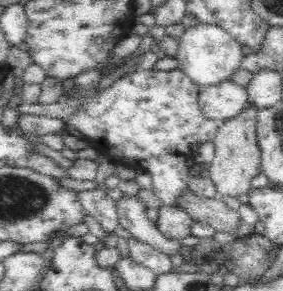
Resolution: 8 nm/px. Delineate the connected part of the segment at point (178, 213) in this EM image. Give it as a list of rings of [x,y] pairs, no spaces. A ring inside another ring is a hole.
[[[159,206],[154,225],[164,237],[173,241],[192,235],[192,217],[179,206]]]

